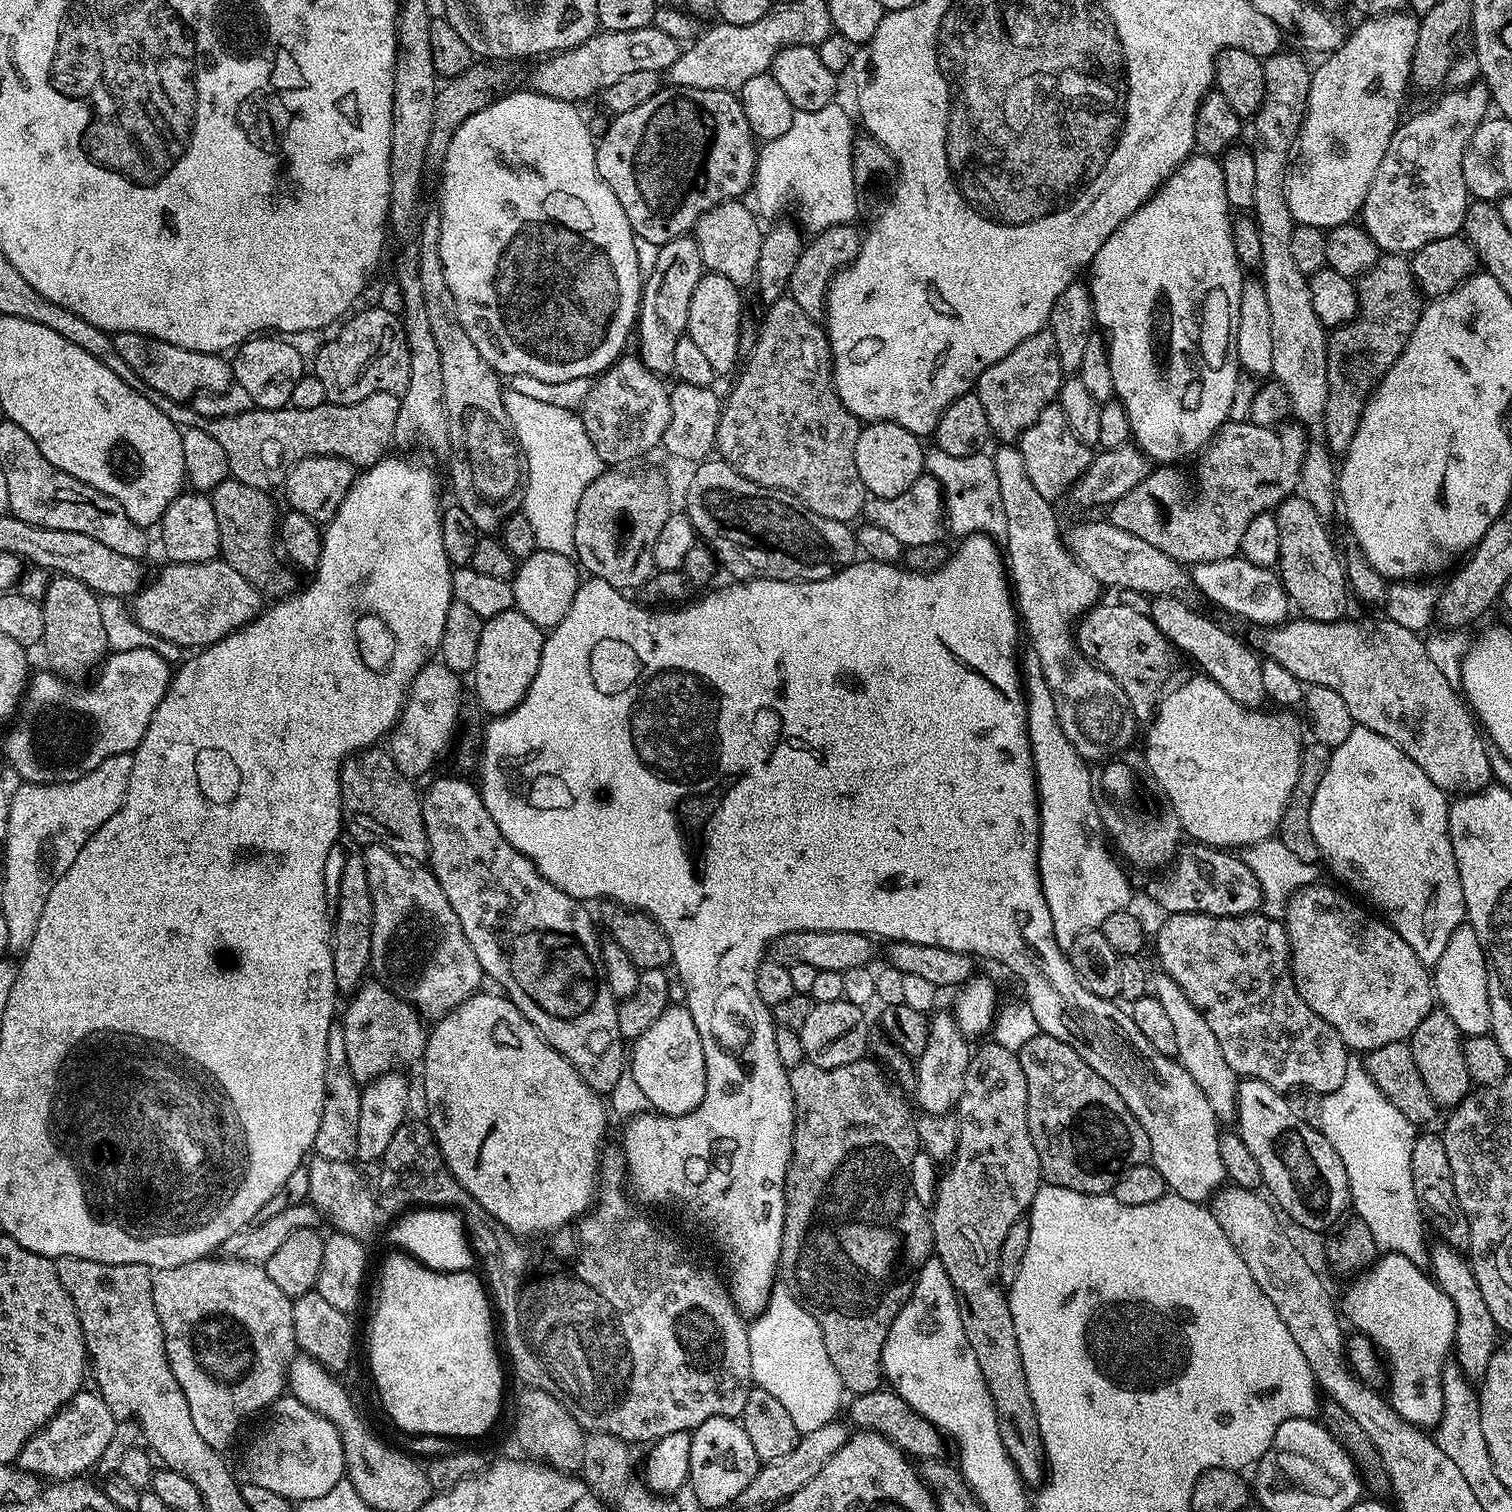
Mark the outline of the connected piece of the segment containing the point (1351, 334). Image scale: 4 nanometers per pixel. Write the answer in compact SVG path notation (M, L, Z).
M1384 254L1376 264L1359 277L1356 284L1359 310L1356 317L1340 328L1331 329L1328 336L1328 397L1324 411L1323 443L1328 445L1329 452L1343 454L1347 452L1350 442L1360 425L1360 416L1364 412L1364 404L1374 391L1374 386L1394 366L1394 362L1402 354L1409 334L1414 330L1422 311L1422 293L1416 287L1412 276L1411 263L1400 254Z

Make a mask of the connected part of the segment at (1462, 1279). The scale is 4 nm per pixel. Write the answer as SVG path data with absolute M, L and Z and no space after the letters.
M1443 1242L1433 1243L1430 1248L1430 1275L1437 1286L1454 1302L1456 1311L1456 1343L1454 1360L1465 1377L1483 1377L1484 1367L1496 1353L1498 1347L1498 1329L1490 1310L1486 1306L1486 1298L1482 1298L1482 1290L1478 1290L1478 1282L1472 1273L1471 1263L1457 1249Z

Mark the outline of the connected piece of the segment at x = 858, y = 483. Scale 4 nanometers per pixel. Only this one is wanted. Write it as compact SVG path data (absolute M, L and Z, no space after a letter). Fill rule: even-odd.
M785 294L779 300L767 305L764 316L764 325L760 328L760 337L756 340L756 345L752 348L752 357L748 360L748 365L735 377L736 385L732 388L732 393L726 396L720 409L720 421L718 422L718 434L716 435L716 448L718 449L719 459L726 461L738 474L750 478L750 482L758 482L758 486L766 486L774 490L782 490L796 496L814 514L822 514L822 518L834 518L845 522L852 522L864 511L866 503L866 489L862 478L858 474L858 466L854 462L854 446L858 446L858 434L862 427L861 421L857 420L856 415L838 398L835 388L832 387L832 351L828 345L828 333L798 302L794 302L791 296Z

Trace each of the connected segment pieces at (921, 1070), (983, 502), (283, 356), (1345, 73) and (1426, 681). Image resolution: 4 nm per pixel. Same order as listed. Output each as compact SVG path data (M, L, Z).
M937 1011L931 1017L928 1025L930 1038L926 1042L926 1050L922 1050L922 1054L914 1064L916 1073L914 1091L916 1091L917 1100L915 1103L918 1108L918 1103L920 1103L924 1114L932 1116L943 1116L951 1113L951 1108L953 1111L959 1105L960 1095L966 1082L966 1070L968 1063L972 1061L973 1053L973 1049L968 1048L969 1037L963 1036L960 1028L956 1025L955 1015L951 1011L939 1012Z
M933 447L926 456L927 475L933 476L944 492L946 528L956 538L983 534L993 538L1003 537L1006 530L1006 510L1002 510L1002 490L994 470L992 456L981 454L954 458L941 448Z
M261 334L251 340L245 340L235 349L231 357L233 381L242 386L246 394L250 394L253 405L257 408L289 407L294 386L298 385L298 380L306 375L303 354L288 340L291 339Z
M1401 10L1361 19L1361 24L1347 33L1344 43L1312 68L1304 123L1300 126L1286 185L1290 214L1296 224L1331 230L1355 221L1363 209L1374 174L1378 174L1378 166L1386 158L1386 146L1390 146L1390 138L1402 122L1400 103L1404 100L1404 91L1410 88L1414 46L1420 29L1419 19L1410 13Z
M1294 618L1289 619L1279 627L1261 627L1259 631L1256 632L1258 633L1256 636L1257 641L1255 640L1259 651L1263 653L1267 659L1280 663L1294 678L1300 680L1305 685L1329 687L1330 690L1336 691L1339 697L1346 702L1347 709L1350 710L1350 714L1359 727L1374 730L1374 734L1382 734L1382 738L1394 742L1394 746L1398 746L1398 750L1402 750L1413 762L1418 766L1422 766L1426 778L1430 778L1430 782L1434 782L1434 786L1438 786L1446 794L1478 792L1480 789L1486 788L1489 784L1493 783L1492 757L1490 755L1489 745L1482 735L1481 725L1478 723L1475 715L1469 710L1464 698L1458 691L1457 685L1448 682L1445 675L1442 674L1442 671L1438 670L1438 666L1434 666L1434 663L1432 663L1427 656L1425 641L1421 639L1417 633L1411 632L1403 626L1398 626L1397 622L1387 618L1380 618L1380 620L1351 620L1351 618L1345 618L1343 620L1335 620L1333 624L1330 622L1318 622L1317 620L1307 618L1299 619L1300 620L1294 620Z

